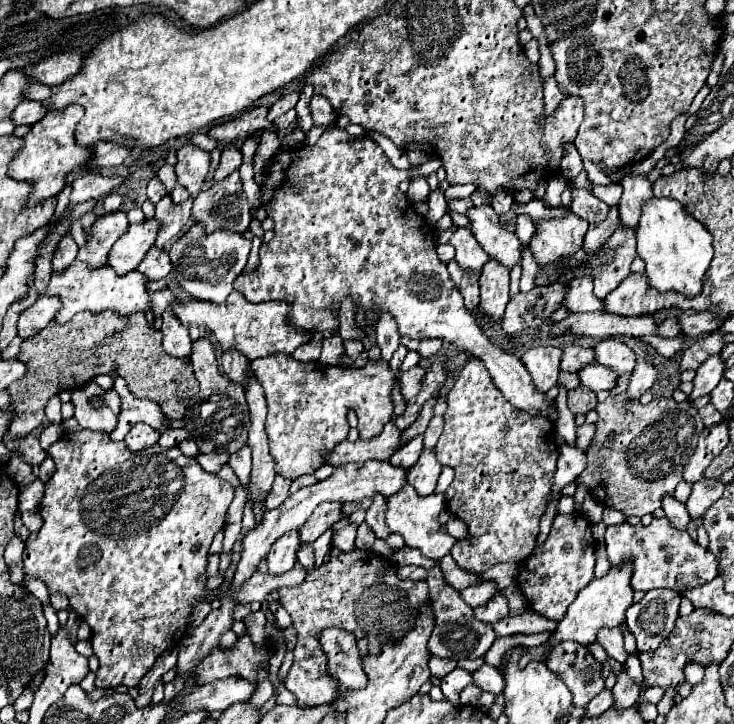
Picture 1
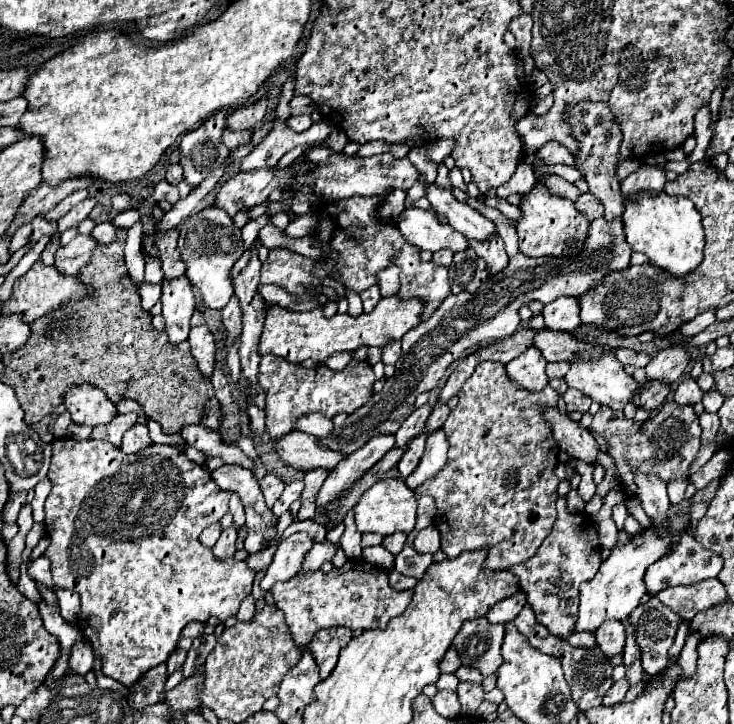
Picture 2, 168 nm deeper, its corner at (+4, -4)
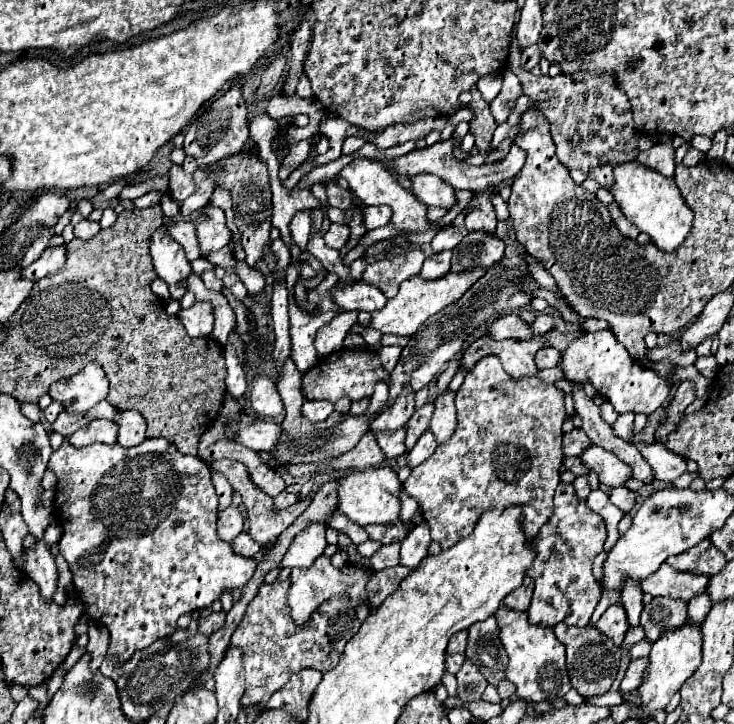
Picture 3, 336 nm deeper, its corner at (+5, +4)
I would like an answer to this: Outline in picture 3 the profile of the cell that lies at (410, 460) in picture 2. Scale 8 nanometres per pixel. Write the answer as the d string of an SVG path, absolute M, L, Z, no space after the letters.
M425 431L425 433L421 435L421 439L417 441L417 445L407 453L407 465L409 465L409 467L421 465L425 459L429 459L429 457L435 453L437 445L439 445L439 443L437 443L435 435L433 435L431 431Z

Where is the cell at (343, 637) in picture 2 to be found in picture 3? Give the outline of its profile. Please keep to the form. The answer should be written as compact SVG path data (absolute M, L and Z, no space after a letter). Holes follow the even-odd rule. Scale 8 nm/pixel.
M289 579L275 581L271 585L263 583L255 599L249 603L243 621L239 623L239 627L231 637L231 645L243 649L247 691L241 703L245 705L267 703L271 695L289 681L289 675L301 669L311 667L321 673L333 669L339 661L345 643L361 627L355 609L349 607L349 599L329 599L329 603L323 603L321 611L317 611L317 615L313 615L313 619L309 619L305 627L297 627L297 623L293 623L287 617L289 611L287 591L289 591ZM349 611L353 611L353 619Z

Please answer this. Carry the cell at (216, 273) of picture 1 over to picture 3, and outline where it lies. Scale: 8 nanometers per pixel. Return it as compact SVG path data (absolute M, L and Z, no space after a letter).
M203 207L191 215L191 221L197 227L201 257L207 257L213 251L223 249L229 243L231 231L225 223L225 213L219 207Z

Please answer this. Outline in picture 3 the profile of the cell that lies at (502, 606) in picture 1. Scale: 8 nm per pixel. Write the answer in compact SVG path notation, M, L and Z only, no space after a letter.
M525 577L523 585L503 599L503 605L511 607L515 611L527 611L529 603L531 603L531 595L533 595L533 579Z

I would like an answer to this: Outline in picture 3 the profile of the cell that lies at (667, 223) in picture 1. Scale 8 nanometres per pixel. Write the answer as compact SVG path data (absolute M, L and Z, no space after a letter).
M639 161L619 163L615 167L615 183L611 187L611 193L625 217L637 225L639 231L645 231L661 251L675 251L691 231L693 213L685 205L675 181L671 177L659 175L659 171L653 171Z

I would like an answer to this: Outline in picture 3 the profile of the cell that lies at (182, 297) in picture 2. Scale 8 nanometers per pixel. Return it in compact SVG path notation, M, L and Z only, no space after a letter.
M165 225L153 231L149 253L157 275L169 285L171 297L181 299L185 295L185 277L191 273L191 267L183 247L169 235Z

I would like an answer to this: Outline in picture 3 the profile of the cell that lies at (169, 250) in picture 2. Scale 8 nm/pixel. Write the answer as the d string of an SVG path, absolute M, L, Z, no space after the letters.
M177 221L177 223L169 225L169 231L181 243L181 247L185 249L189 261L195 261L195 259L201 257L199 247L197 247L197 233L195 233L195 227L191 225L191 221L189 223L187 221Z

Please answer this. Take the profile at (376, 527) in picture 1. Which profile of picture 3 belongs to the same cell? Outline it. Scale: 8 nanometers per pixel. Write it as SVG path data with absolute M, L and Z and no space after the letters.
M491 615L487 621L469 627L469 641L465 655L477 665L477 669L483 673L489 685L499 687L499 683L505 679L505 667L509 659L499 639L495 615Z

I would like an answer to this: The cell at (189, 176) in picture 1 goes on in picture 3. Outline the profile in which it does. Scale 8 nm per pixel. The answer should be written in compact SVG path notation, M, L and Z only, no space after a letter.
M233 85L227 93L223 93L219 99L215 99L209 107L193 119L185 131L185 153L193 155L199 163L199 167L205 167L213 161L219 161L223 157L229 157L233 153L239 153L243 145L249 139L249 109L241 91L241 85Z

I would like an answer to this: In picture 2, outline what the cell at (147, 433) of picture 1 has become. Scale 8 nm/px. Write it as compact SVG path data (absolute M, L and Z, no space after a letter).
M134 425L134 427L130 427L126 433L124 433L124 439L122 439L122 451L124 453L138 453L140 449L144 449L144 447L148 447L148 445L152 445L152 439L150 439L150 435L148 435L148 427L146 425Z

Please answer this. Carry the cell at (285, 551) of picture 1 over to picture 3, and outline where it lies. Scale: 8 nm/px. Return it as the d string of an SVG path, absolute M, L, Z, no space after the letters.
M309 523L309 527L303 529L291 543L289 551L285 553L281 561L281 567L303 567L305 569L313 565L313 559L321 557L327 547L325 529L327 527L323 523Z

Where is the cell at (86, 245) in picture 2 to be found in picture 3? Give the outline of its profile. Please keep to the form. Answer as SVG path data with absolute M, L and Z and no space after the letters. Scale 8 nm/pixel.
M47 247L41 257L21 271L23 279L39 281L49 273L55 273L65 263L65 247Z

